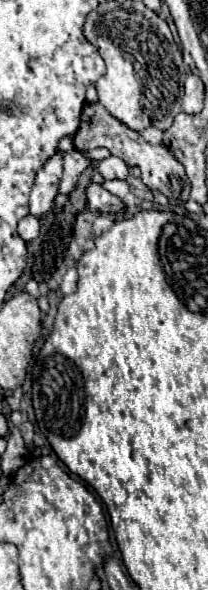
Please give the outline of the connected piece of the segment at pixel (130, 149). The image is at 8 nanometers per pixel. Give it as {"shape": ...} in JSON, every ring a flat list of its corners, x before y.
{"shape":[[85,103,83,113,81,113,81,125,73,137,73,145,77,151,107,147,111,151,111,155,121,157,129,167,139,165,141,179,149,189,157,189,169,199,187,197,189,179,185,175,183,165,169,153,169,149,165,145,151,145,145,139,141,139,141,135,137,131,125,127,125,123,121,123,119,119,109,115,109,111,105,111,105,107,101,103]]}

